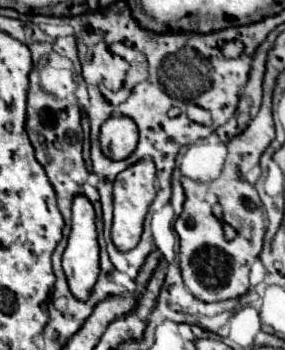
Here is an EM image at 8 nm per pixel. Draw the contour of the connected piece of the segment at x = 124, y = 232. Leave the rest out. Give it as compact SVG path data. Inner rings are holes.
M142 159L134 165L130 165L128 169L124 169L122 173L118 173L118 177L114 179L114 225L112 225L112 241L120 251L128 251L132 247L138 245L140 235L142 235L142 223L144 217L148 213L150 203L156 197L156 169L154 169L154 161L150 159Z

